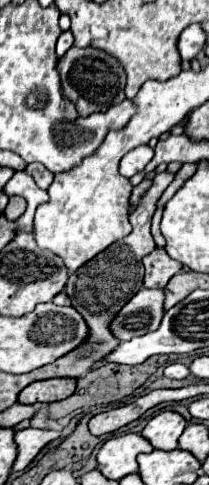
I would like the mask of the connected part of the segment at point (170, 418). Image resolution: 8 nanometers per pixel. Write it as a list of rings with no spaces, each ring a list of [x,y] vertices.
[[[161,411],[149,419],[141,435],[147,437],[155,449],[169,451],[169,449],[177,449],[177,441],[185,427],[187,421],[177,411]]]

